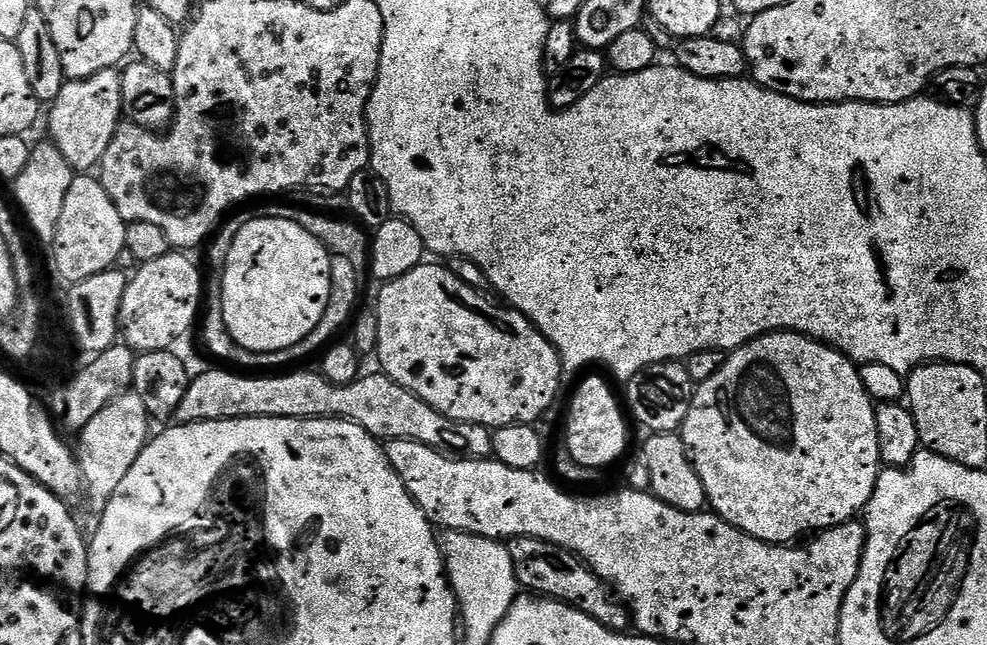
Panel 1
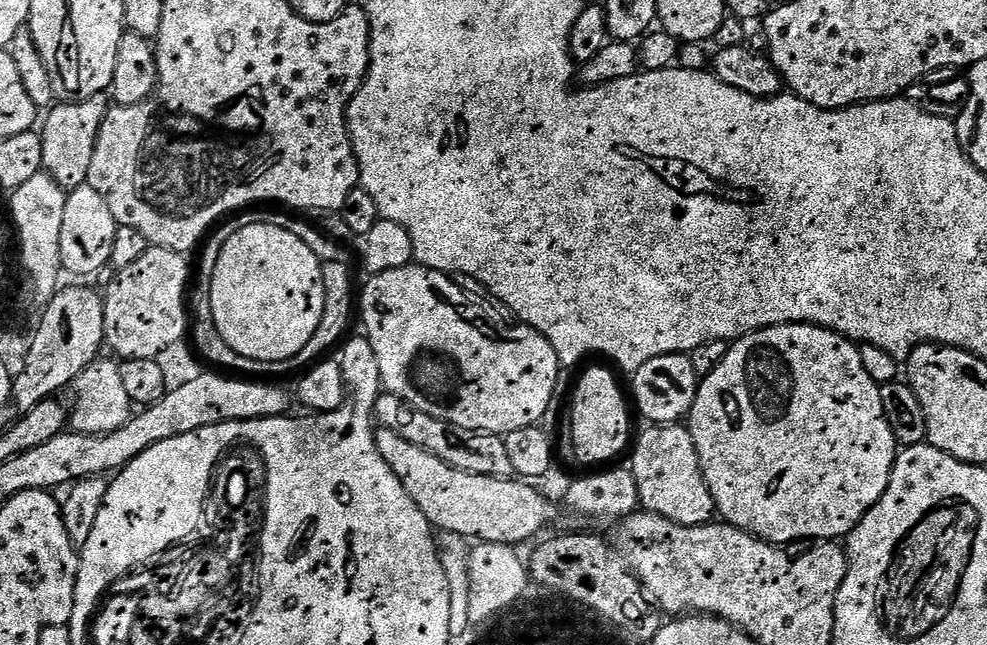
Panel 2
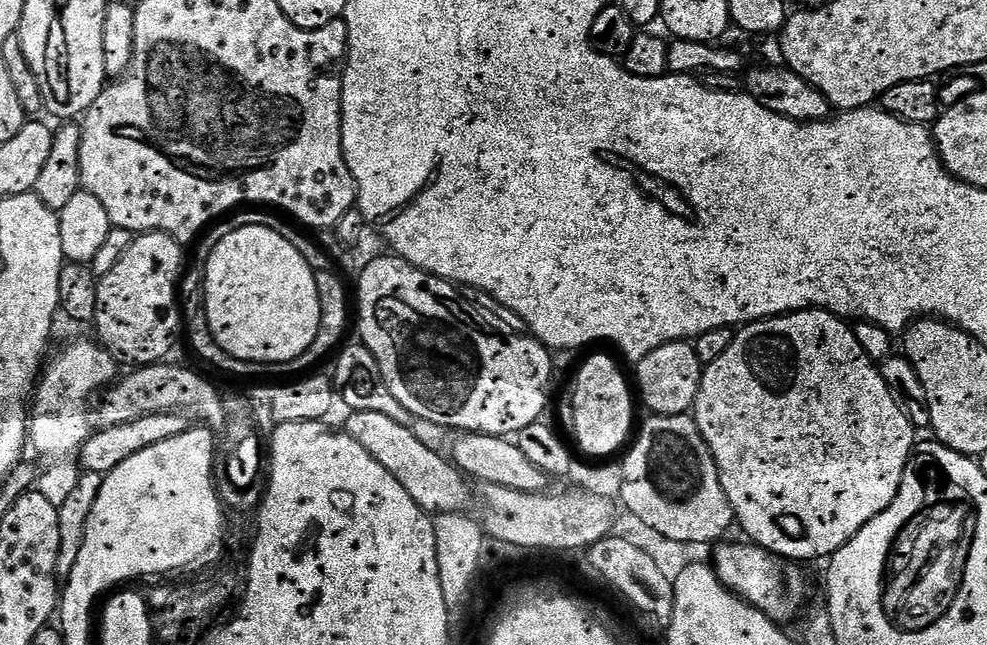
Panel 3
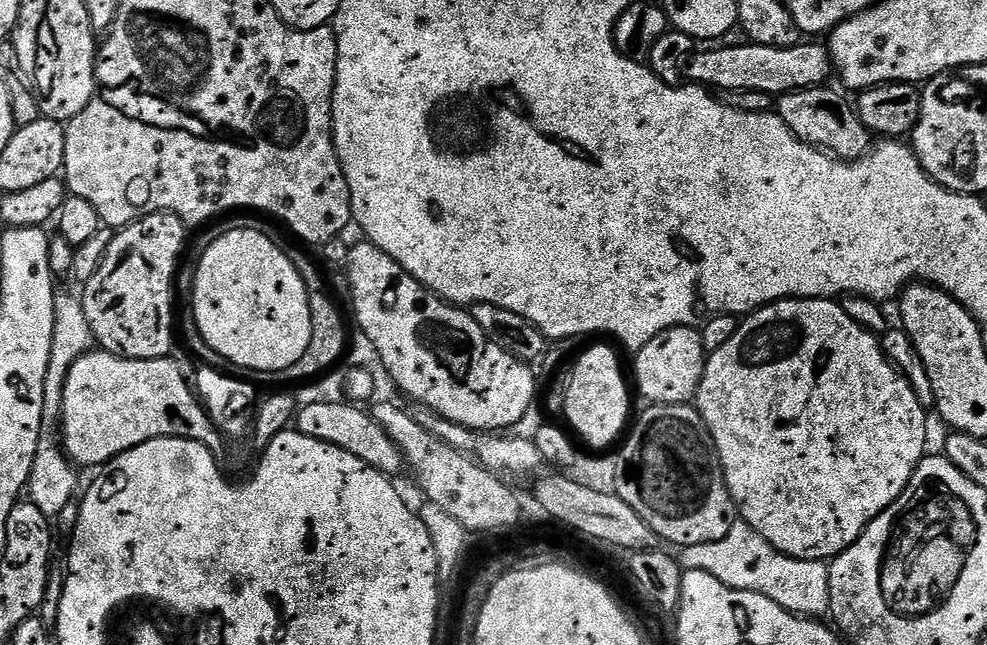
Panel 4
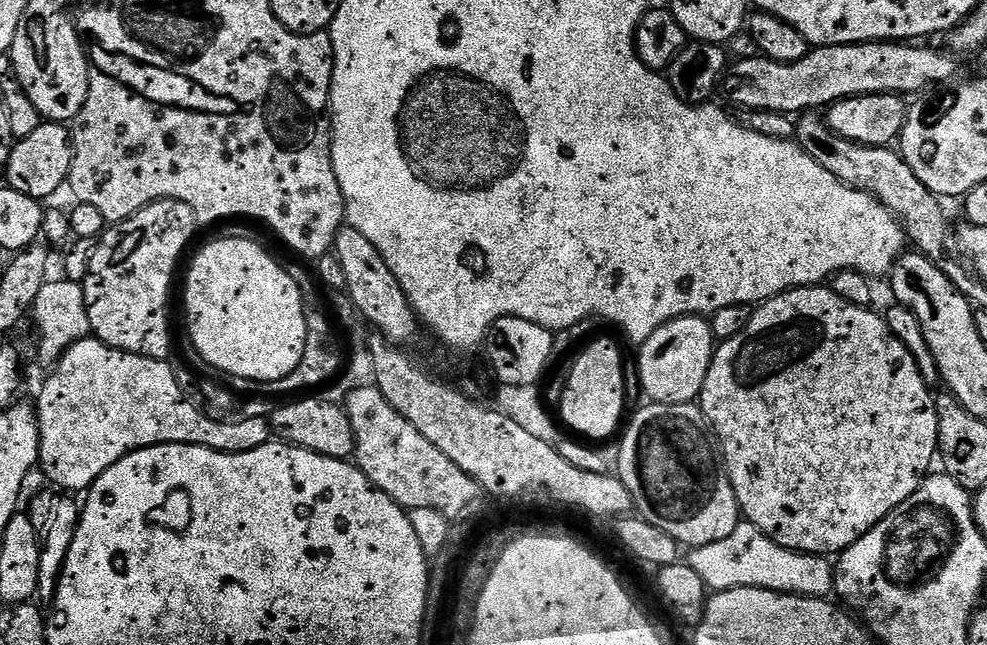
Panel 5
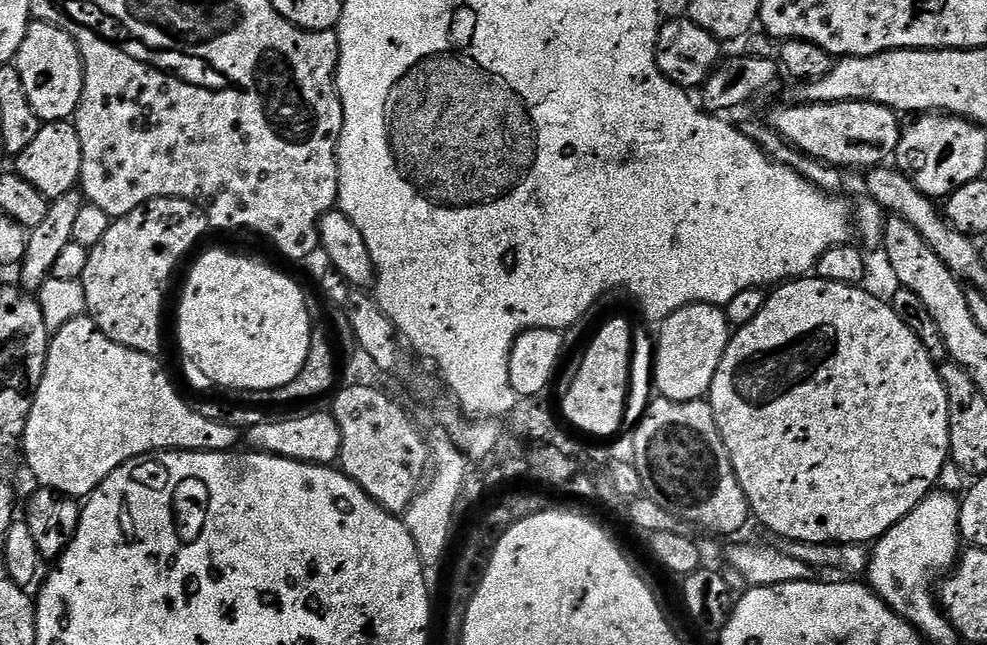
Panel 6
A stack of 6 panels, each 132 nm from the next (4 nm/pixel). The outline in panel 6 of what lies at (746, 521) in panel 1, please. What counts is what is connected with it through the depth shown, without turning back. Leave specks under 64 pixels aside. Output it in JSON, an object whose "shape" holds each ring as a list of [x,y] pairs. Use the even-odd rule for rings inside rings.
{"shape":[[[797,278],[781,283],[769,295],[758,318],[754,318],[750,326],[742,326],[731,333],[726,354],[722,354],[718,374],[714,374],[712,388],[706,397],[712,405],[714,422],[734,466],[734,474],[742,486],[744,497],[748,499],[751,515],[755,519],[757,516],[774,535],[785,536],[788,542],[871,545],[927,498],[928,493],[939,485],[942,470],[950,460],[946,386],[940,377],[937,361],[926,354],[926,346],[922,346],[922,342],[914,338],[914,330],[910,330],[910,326],[894,314],[887,299],[879,300],[864,290],[860,286],[819,278]]]}

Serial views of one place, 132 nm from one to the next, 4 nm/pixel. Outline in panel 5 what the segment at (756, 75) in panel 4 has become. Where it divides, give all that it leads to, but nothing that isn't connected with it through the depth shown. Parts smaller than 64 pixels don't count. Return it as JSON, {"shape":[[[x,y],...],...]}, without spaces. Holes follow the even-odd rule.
{"shape":[[[873,42],[870,44],[839,44],[829,48],[813,47],[800,60],[795,60],[789,64],[783,64],[781,60],[769,60],[767,56],[759,54],[756,57],[746,58],[745,60],[737,59],[731,65],[730,71],[725,75],[722,81],[723,91],[728,91],[730,99],[740,108],[753,108],[754,110],[770,110],[771,112],[783,112],[785,114],[803,114],[813,110],[824,110],[840,100],[846,100],[850,96],[869,96],[875,92],[890,92],[893,94],[909,94],[908,92],[920,92],[927,84],[940,84],[943,80],[948,80],[956,72],[957,57],[951,51],[935,52],[932,48],[920,48],[924,46],[913,46],[908,42]]]}

